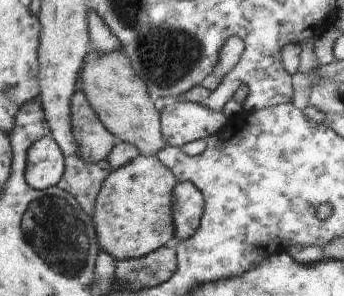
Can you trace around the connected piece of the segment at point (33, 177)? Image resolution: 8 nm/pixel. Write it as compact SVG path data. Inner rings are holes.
M51 136L32 144L27 160L27 181L31 188L42 191L59 184L65 170L63 150Z

